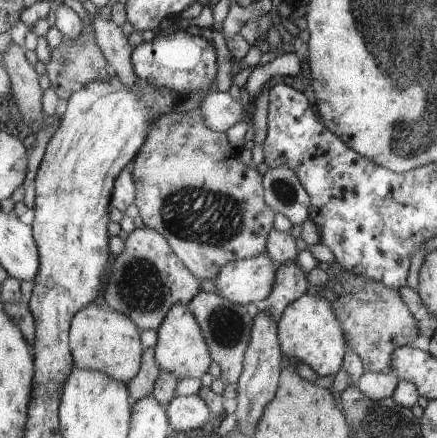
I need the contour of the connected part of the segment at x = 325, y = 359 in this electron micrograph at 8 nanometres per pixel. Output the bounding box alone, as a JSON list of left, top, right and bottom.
[277,293,347,377]

